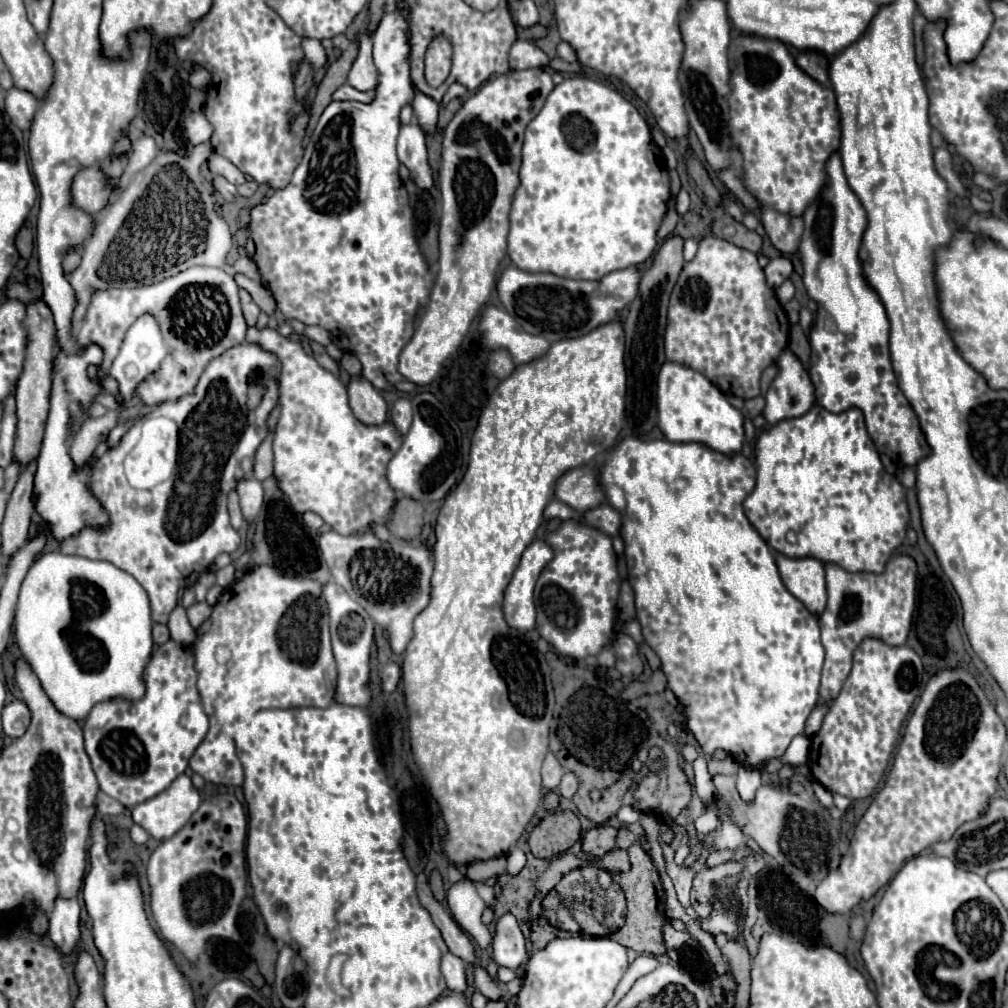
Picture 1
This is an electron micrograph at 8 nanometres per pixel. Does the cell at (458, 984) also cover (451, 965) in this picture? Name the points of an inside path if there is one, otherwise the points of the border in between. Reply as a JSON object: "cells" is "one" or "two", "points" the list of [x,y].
{"cells":"one","points":[[449,974]]}

